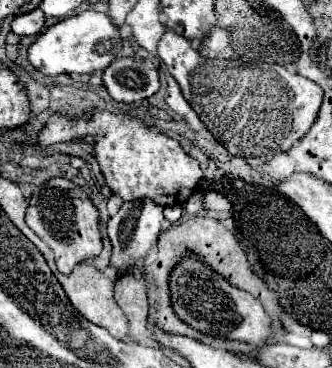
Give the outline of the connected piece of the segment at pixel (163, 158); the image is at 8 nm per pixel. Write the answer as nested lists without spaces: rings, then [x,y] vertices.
[[[94,111],[90,117],[82,117],[76,123],[64,115],[52,115],[46,129],[40,133],[40,145],[52,145],[70,139],[94,137],[94,155],[100,163],[104,179],[112,193],[120,195],[124,201],[152,199],[164,205],[180,205],[196,189],[202,179],[202,169],[196,159],[192,159],[176,139],[164,133],[154,133],[144,121],[128,115],[114,115],[108,111]]]

